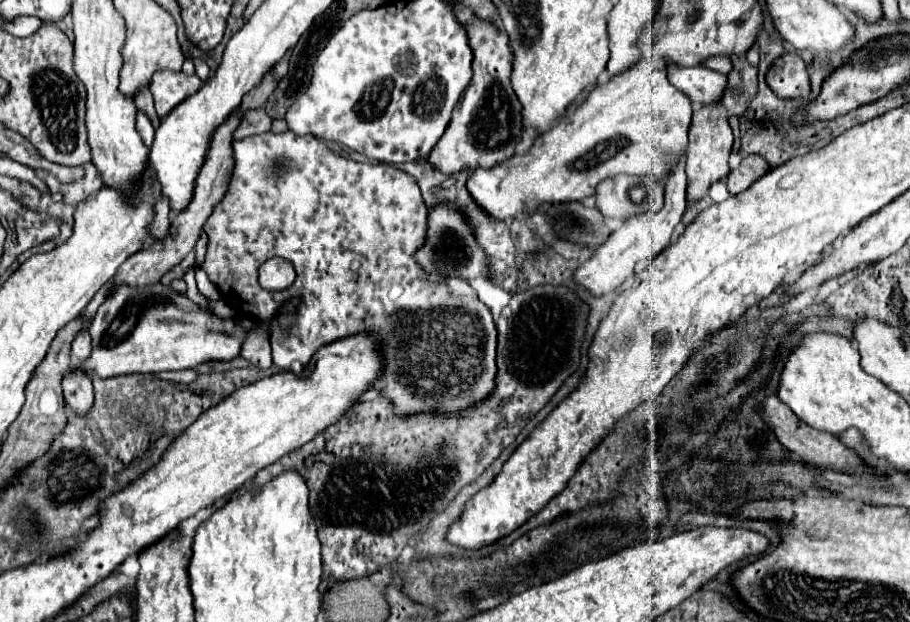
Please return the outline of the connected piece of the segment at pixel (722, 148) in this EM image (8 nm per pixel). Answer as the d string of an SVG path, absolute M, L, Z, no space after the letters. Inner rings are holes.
M711 102L709 106L701 106L693 112L691 128L689 128L689 146L687 146L687 198L699 200L707 194L709 186L719 178L729 174L729 154L733 146L733 132L727 122L727 110L721 102Z

